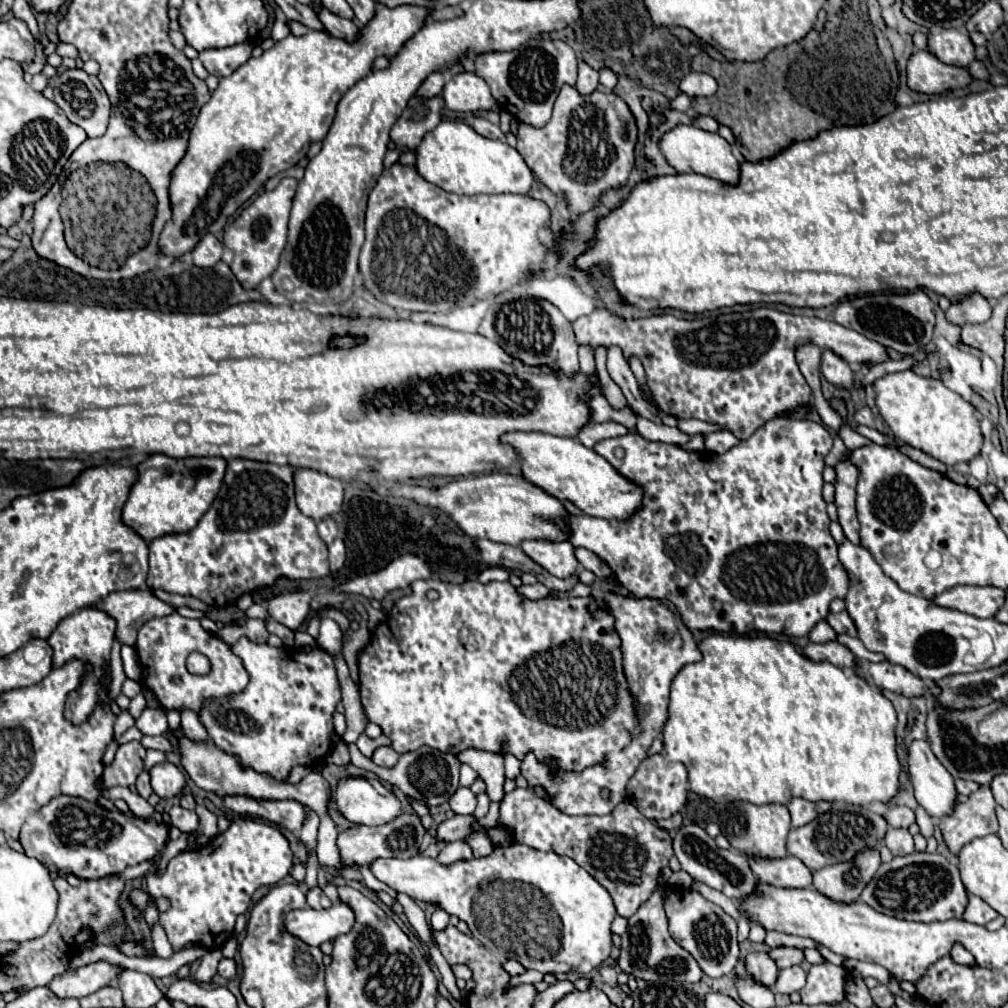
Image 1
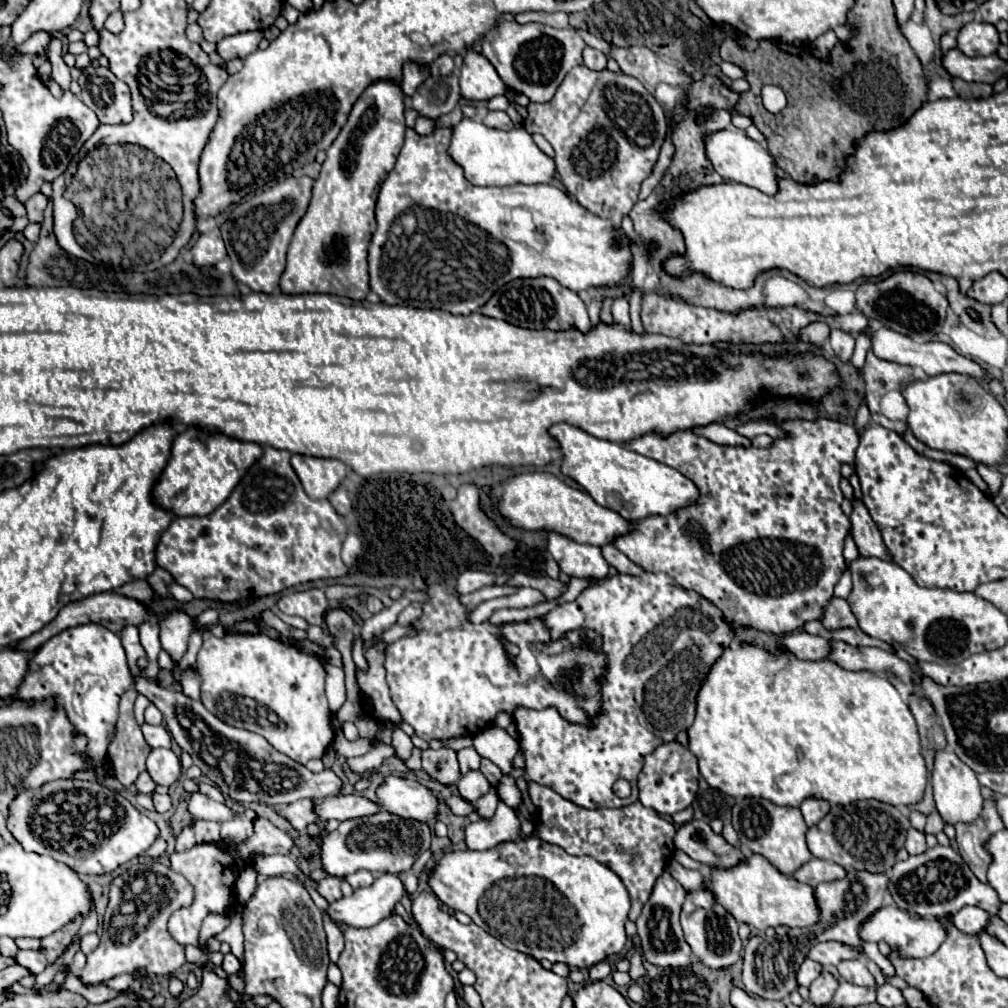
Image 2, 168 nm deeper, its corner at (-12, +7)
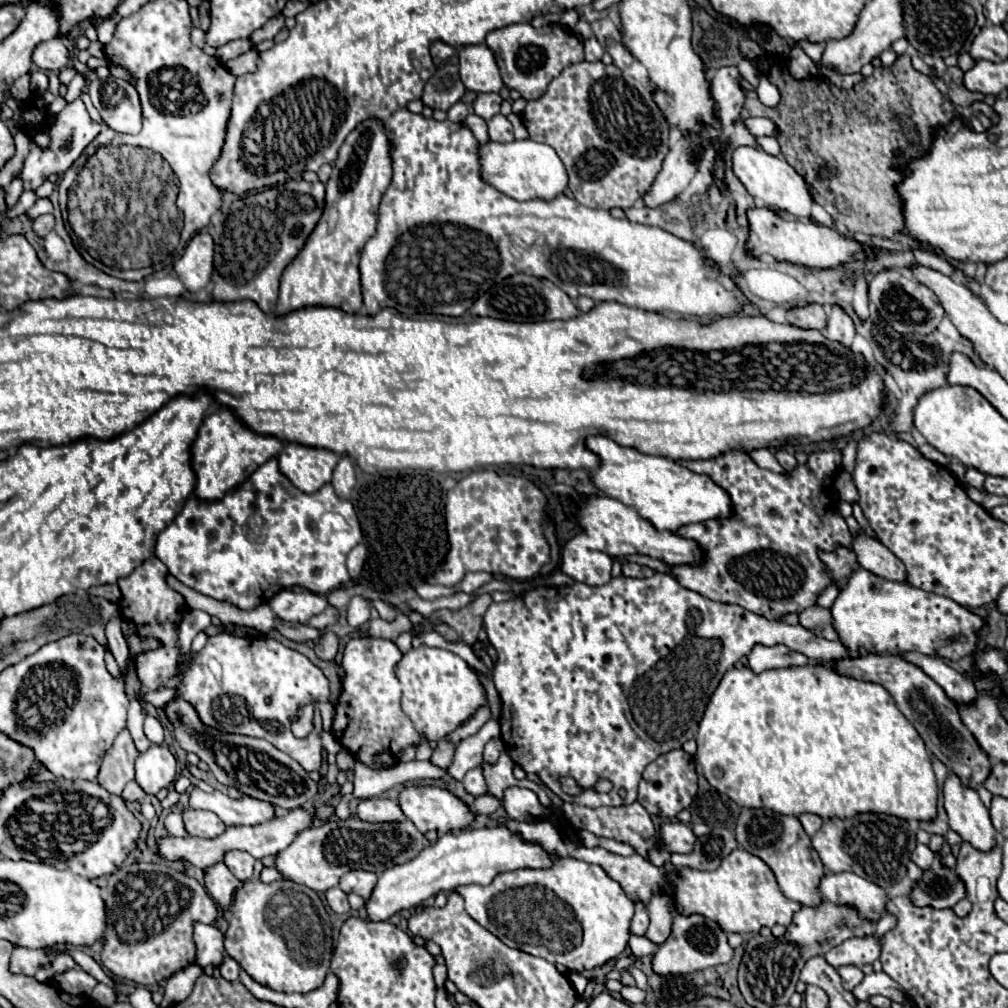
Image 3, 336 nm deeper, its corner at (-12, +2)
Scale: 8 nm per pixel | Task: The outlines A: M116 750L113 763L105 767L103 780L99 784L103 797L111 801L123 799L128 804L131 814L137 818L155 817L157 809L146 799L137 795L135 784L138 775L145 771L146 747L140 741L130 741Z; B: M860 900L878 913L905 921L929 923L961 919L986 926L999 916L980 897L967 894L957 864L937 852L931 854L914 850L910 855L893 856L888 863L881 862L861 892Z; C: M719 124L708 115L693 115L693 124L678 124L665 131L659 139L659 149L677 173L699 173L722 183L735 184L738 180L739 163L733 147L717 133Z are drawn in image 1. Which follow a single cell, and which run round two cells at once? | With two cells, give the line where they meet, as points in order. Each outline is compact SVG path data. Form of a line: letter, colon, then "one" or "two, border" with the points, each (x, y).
A: two, border (102, 781), (106, 787), (122, 785), (133, 789)
B: two, border (967, 894), (967, 902), (960, 915), (961, 918)
C: two, border (693, 124), (705, 130), (716, 132)

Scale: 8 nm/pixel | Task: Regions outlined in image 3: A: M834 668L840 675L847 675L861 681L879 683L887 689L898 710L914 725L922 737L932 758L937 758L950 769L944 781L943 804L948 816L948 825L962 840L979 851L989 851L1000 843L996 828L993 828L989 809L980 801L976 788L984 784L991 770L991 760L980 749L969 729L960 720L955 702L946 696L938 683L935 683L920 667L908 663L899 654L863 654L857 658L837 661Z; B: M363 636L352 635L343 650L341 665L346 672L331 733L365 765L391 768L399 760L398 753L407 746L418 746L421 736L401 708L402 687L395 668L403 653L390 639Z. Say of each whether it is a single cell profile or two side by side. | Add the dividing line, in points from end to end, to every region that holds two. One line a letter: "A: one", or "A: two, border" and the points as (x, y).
A: two, border (950, 770), (961, 782), (975, 788)
B: one

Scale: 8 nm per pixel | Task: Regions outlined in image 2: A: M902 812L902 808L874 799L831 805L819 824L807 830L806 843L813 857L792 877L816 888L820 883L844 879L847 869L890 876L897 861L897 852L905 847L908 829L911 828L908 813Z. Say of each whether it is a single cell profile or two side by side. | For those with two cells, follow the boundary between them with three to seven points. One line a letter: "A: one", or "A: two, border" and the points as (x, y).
A: two, border (813, 857), (834, 861), (846, 869)

